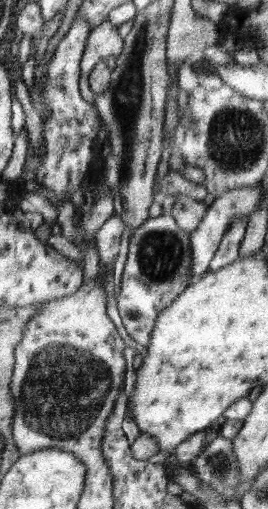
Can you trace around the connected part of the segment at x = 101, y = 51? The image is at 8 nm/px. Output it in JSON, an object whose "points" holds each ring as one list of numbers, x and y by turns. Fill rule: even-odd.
{"points":[[108,17,102,19,100,25,96,25,90,30,87,37,86,47,80,64,80,79,78,88,90,105,95,106,94,93,89,85,89,75,96,63,102,59,107,59,111,55,114,58,120,57,124,51,124,38,118,34,118,30,108,21]]}

